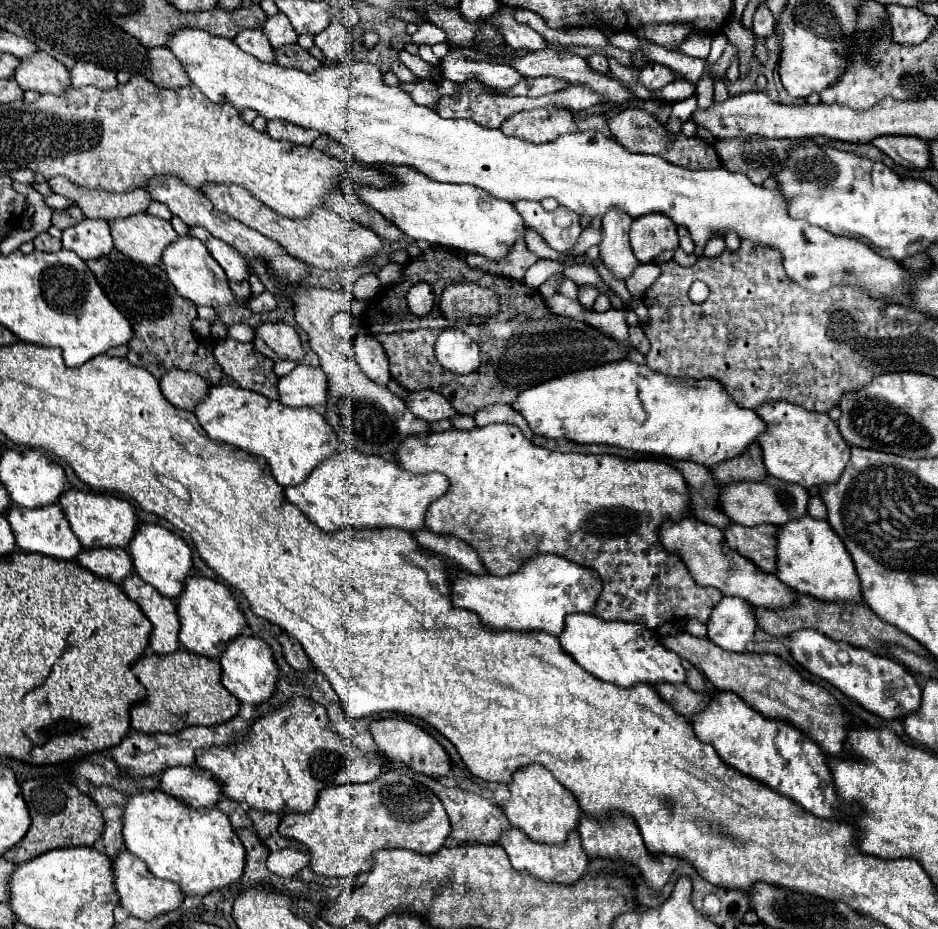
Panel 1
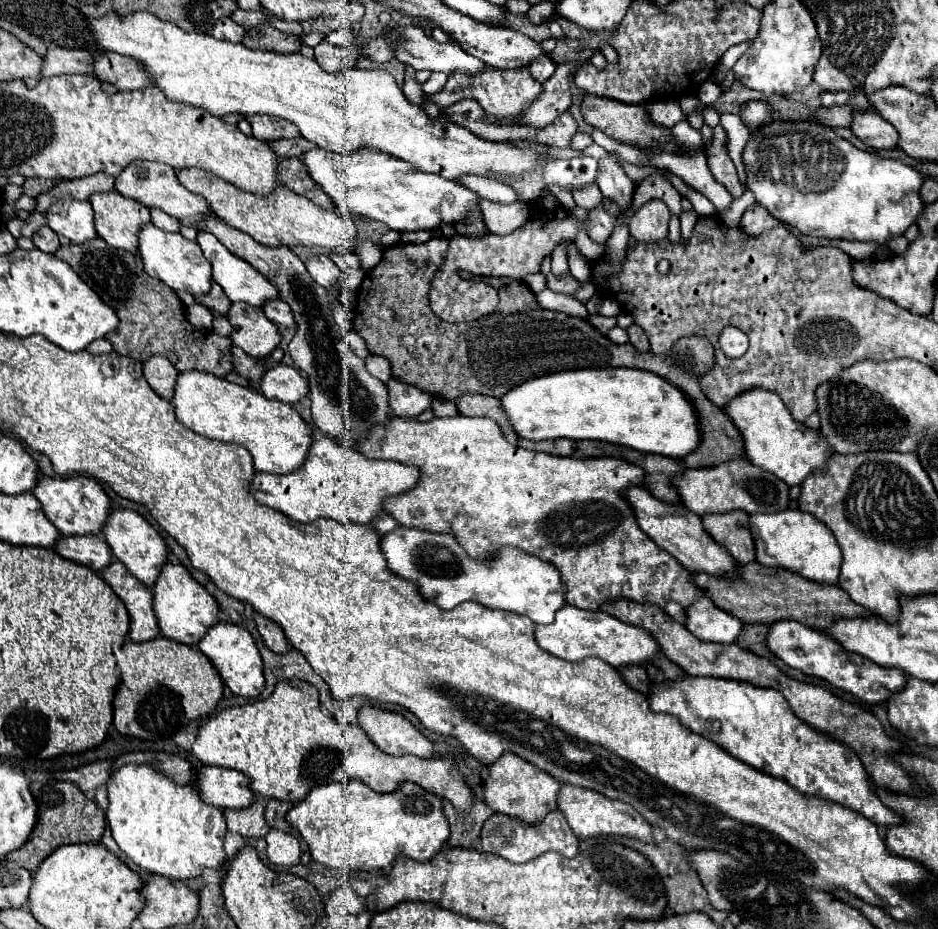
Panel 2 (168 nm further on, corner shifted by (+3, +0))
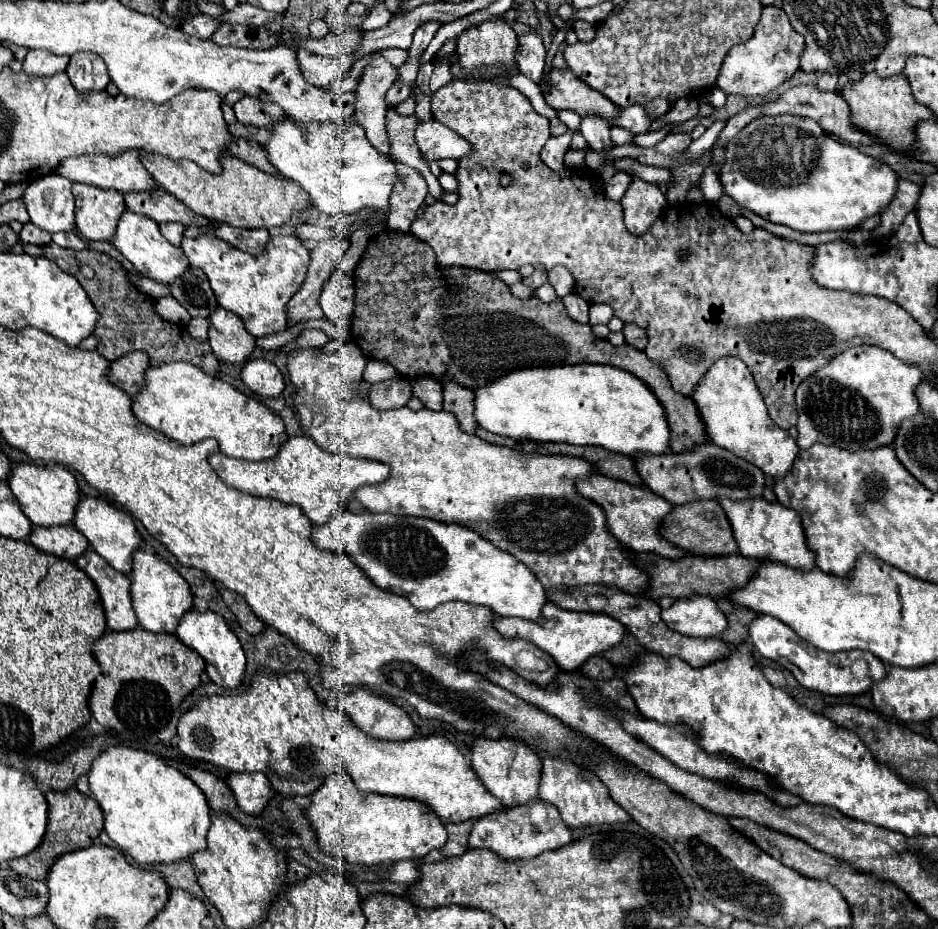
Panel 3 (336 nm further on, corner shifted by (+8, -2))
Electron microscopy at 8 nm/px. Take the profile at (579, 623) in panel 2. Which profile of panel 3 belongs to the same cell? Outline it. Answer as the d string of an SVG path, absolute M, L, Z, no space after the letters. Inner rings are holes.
M548 602L544 606L544 612L540 616L538 622L530 622L530 620L508 620L508 618L496 618L494 628L504 634L506 638L524 638L530 640L534 646L542 648L544 652L548 652L556 664L560 664L560 668L564 668L566 672L574 672L578 670L588 658L604 654L606 650L618 646L624 636L626 636L626 626L620 624L618 620L606 616L606 614L588 614L588 612L574 612L574 610L564 610L558 608L556 604Z

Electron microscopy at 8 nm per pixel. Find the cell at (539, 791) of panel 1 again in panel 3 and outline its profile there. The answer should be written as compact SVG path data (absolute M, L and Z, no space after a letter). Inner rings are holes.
M476 740L472 748L472 768L484 788L506 808L528 804L538 796L542 760L534 752L528 752L524 744L512 744L512 740Z

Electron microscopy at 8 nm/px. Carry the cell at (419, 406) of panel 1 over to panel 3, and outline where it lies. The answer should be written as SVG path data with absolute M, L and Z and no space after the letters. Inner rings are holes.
M394 378L394 380L372 384L370 394L368 394L372 408L376 410L402 408L408 404L410 398L412 398L412 386L410 386L410 380L404 380L404 378Z

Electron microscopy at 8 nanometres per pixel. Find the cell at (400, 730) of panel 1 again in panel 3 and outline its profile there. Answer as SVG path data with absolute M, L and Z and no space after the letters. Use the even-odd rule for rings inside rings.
M355 688L343 693L338 706L344 706L352 722L372 738L404 742L412 740L412 736L416 734L416 726L412 724L408 714L400 706L376 696L374 692Z

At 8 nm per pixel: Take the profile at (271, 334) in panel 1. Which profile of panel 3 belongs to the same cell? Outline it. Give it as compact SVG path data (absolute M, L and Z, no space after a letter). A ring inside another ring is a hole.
M216 308L210 316L210 346L214 354L230 364L244 364L256 348L256 338L246 330L244 320L230 310Z

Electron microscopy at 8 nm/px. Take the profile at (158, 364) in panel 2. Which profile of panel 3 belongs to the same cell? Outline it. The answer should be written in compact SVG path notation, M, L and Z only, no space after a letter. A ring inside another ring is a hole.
M130 352L110 366L110 380L124 388L130 396L138 396L144 388L144 376L150 366L150 358L144 352Z

